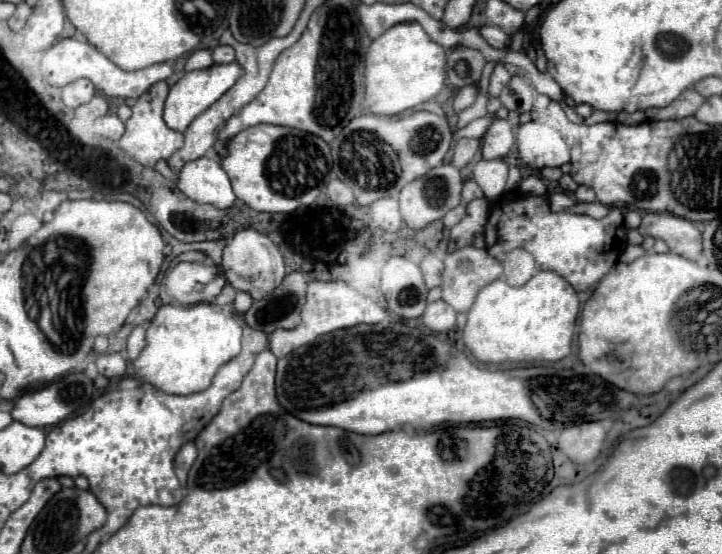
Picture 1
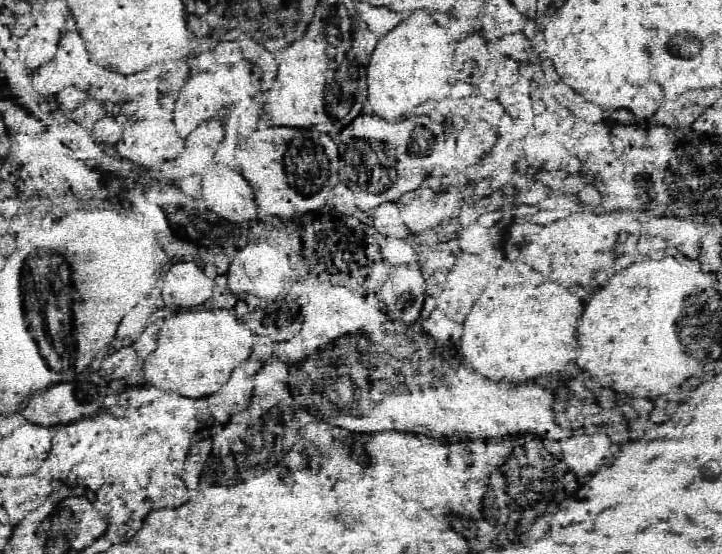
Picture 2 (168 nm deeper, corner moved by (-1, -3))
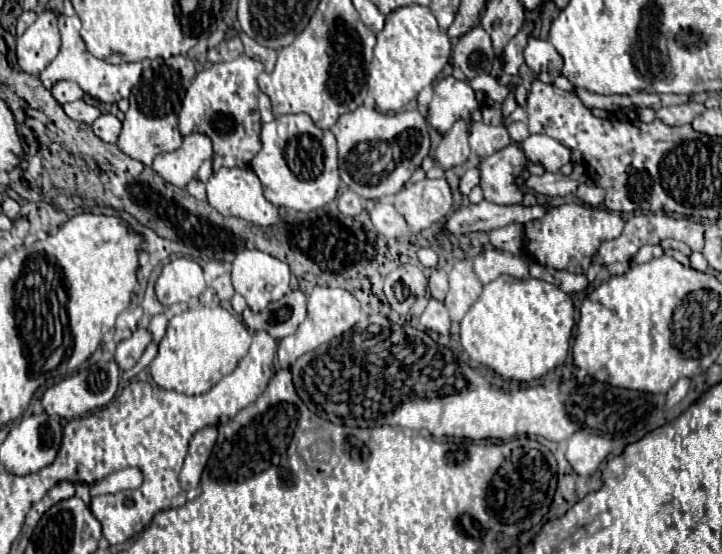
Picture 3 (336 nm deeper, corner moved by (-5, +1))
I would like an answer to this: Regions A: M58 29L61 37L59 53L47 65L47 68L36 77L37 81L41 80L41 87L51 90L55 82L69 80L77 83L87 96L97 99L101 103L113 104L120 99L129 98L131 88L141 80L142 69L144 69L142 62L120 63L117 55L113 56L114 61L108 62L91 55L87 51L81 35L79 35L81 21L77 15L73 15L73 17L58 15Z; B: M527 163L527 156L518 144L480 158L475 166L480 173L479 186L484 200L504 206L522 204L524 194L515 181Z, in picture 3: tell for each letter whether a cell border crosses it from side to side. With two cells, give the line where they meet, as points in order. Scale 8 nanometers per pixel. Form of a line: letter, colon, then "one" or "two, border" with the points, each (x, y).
A: one
B: one

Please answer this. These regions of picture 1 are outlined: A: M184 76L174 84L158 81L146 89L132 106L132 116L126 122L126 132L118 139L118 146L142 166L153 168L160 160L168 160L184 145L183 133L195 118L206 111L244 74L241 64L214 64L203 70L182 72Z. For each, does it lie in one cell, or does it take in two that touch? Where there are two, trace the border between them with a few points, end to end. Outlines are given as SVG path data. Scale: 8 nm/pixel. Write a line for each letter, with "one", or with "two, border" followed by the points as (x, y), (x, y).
A: two, border (170, 83), (164, 100), (162, 117), (171, 129), (183, 132)

